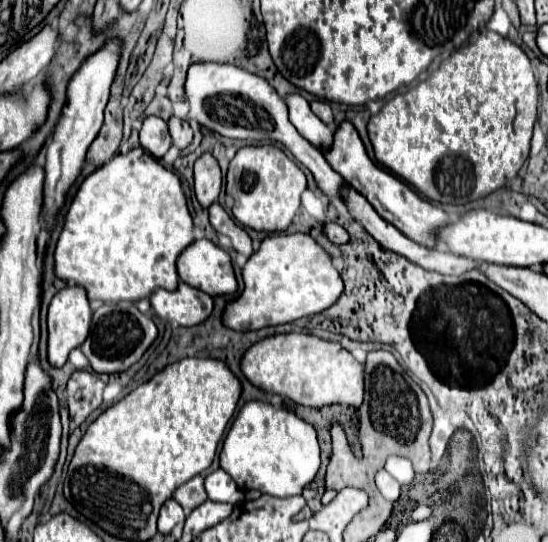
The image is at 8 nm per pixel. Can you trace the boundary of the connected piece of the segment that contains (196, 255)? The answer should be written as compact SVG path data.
M209 239L193 241L177 261L179 279L209 295L233 295L237 277L229 253L213 245Z

